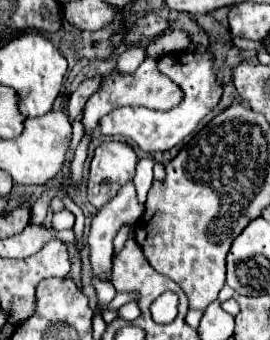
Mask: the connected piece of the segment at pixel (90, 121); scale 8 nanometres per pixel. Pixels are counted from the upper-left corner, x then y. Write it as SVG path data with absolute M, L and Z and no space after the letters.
M146 58L134 74L124 74L116 68L104 72L102 86L88 98L88 102L84 106L84 120L82 120L84 128L94 130L98 126L98 120L104 114L108 114L120 106L146 106L152 110L168 110L168 108L174 108L176 104L180 104L180 98L182 98L180 88L172 80L168 80L166 76L160 76L160 72L156 72L156 70L158 70L156 60Z

